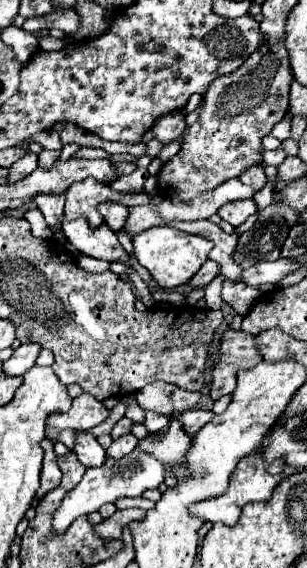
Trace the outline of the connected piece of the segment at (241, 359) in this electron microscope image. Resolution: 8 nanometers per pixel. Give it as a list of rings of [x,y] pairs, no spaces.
[[[227,328],[221,336],[219,356],[213,366],[209,398],[215,402],[225,394],[235,390],[235,378],[239,370],[253,368],[261,362],[261,354],[255,348],[255,336],[245,334],[243,330]]]

